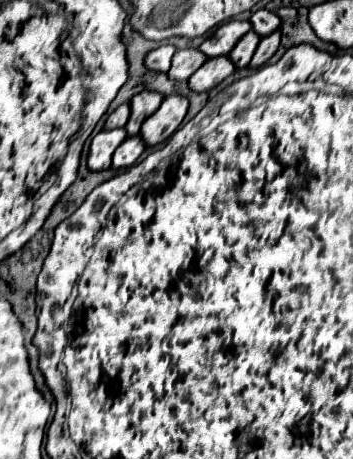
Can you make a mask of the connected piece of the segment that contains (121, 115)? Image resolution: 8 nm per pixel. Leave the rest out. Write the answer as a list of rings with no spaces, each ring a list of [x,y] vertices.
[[[123,103],[121,107],[117,107],[105,121],[105,129],[117,129],[117,127],[125,127],[131,115],[131,107],[129,103]]]

